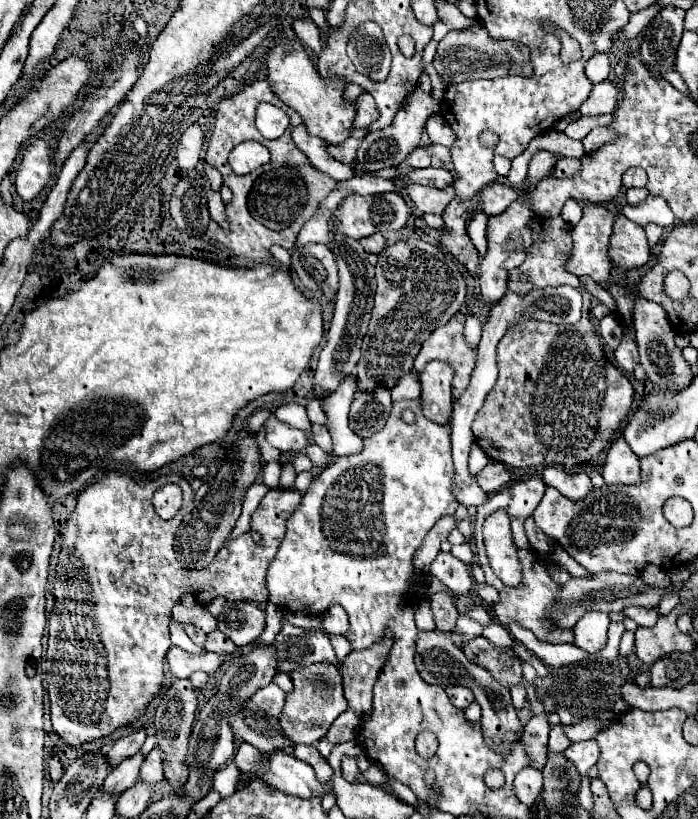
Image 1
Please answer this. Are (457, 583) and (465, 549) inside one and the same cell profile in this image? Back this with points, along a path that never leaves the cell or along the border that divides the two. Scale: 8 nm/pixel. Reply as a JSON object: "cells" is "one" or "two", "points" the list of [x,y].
{"cells":"two","points":[[450,553],[453,556],[455,556],[455,558],[461,560],[461,562],[464,562],[465,564],[469,565]]}

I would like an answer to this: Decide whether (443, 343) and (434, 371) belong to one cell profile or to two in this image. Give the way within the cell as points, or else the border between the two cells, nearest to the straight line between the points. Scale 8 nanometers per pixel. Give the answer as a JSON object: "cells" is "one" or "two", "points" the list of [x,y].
{"cells":"two","points":[[419,377],[430,361],[440,360],[450,364],[452,371],[454,371],[454,378],[451,384],[454,399]]}

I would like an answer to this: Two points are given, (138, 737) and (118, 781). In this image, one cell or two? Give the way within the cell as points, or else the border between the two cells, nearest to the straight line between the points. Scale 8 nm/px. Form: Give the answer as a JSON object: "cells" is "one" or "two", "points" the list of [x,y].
{"cells":"two","points":[[112,769],[116,768],[116,765],[121,764],[121,762],[123,762],[123,760],[126,760],[128,757],[135,756],[135,754],[140,753]]}

